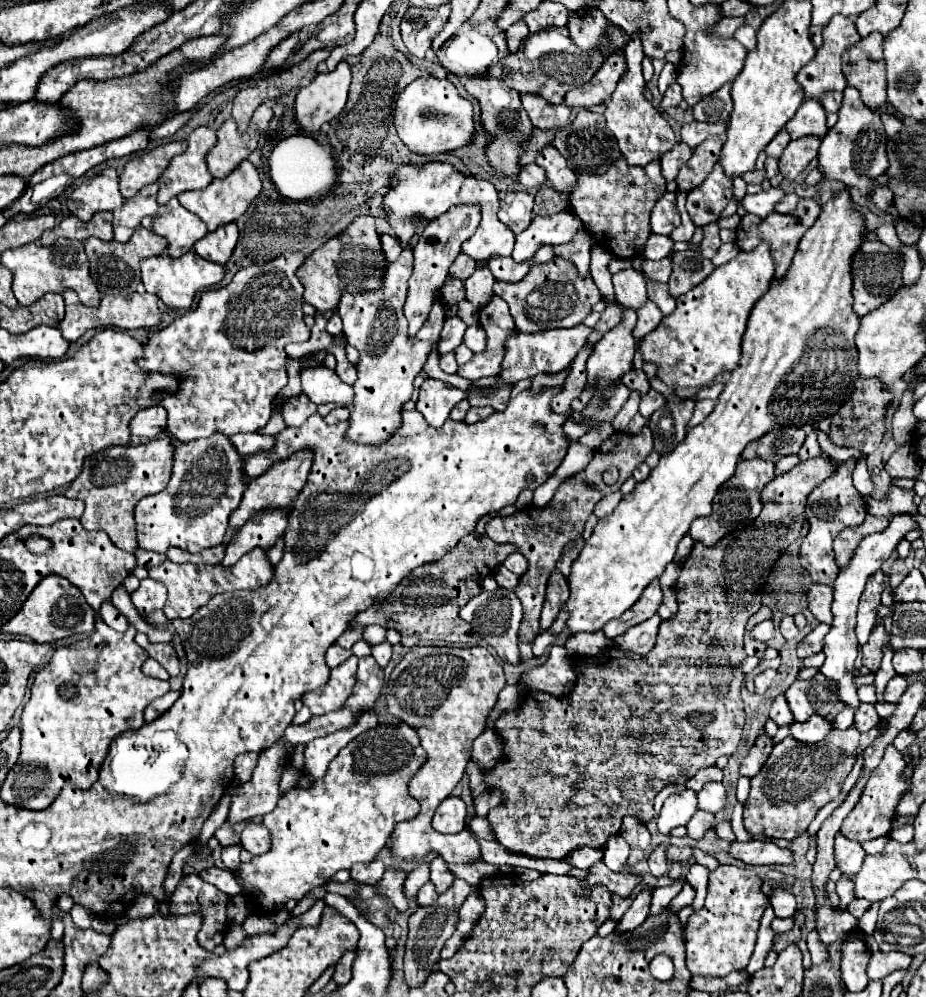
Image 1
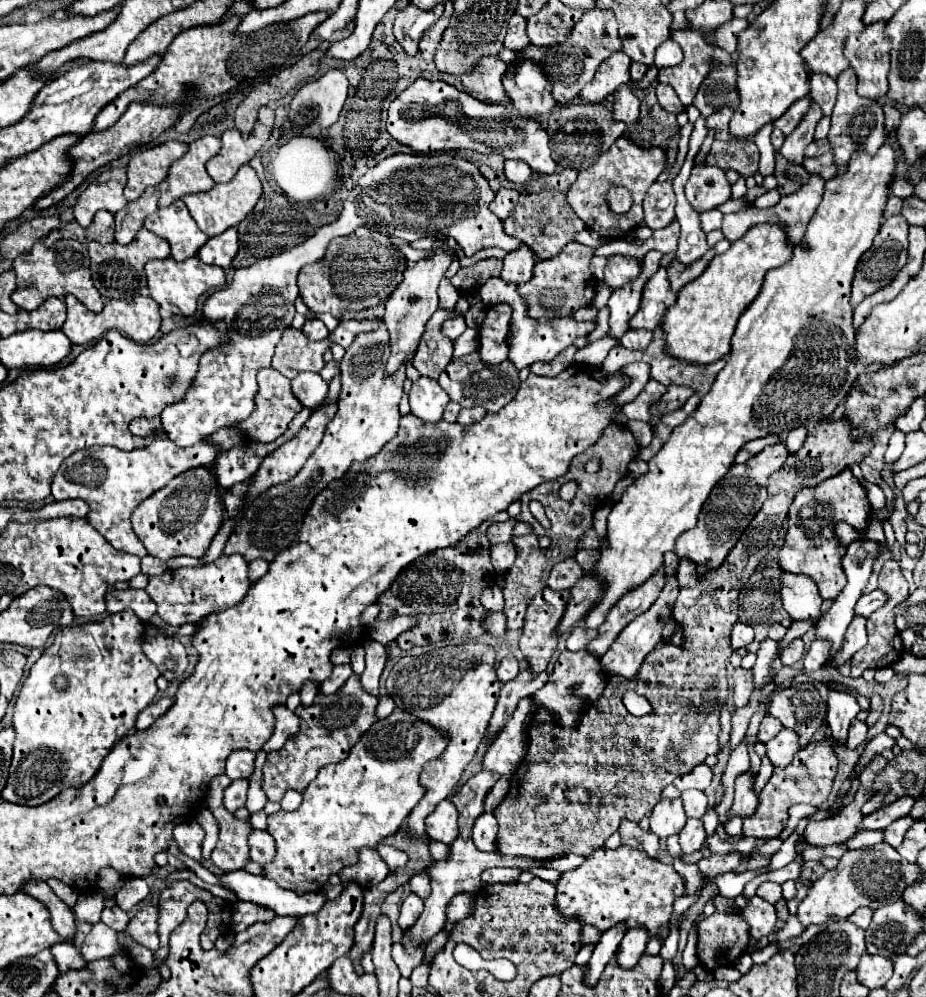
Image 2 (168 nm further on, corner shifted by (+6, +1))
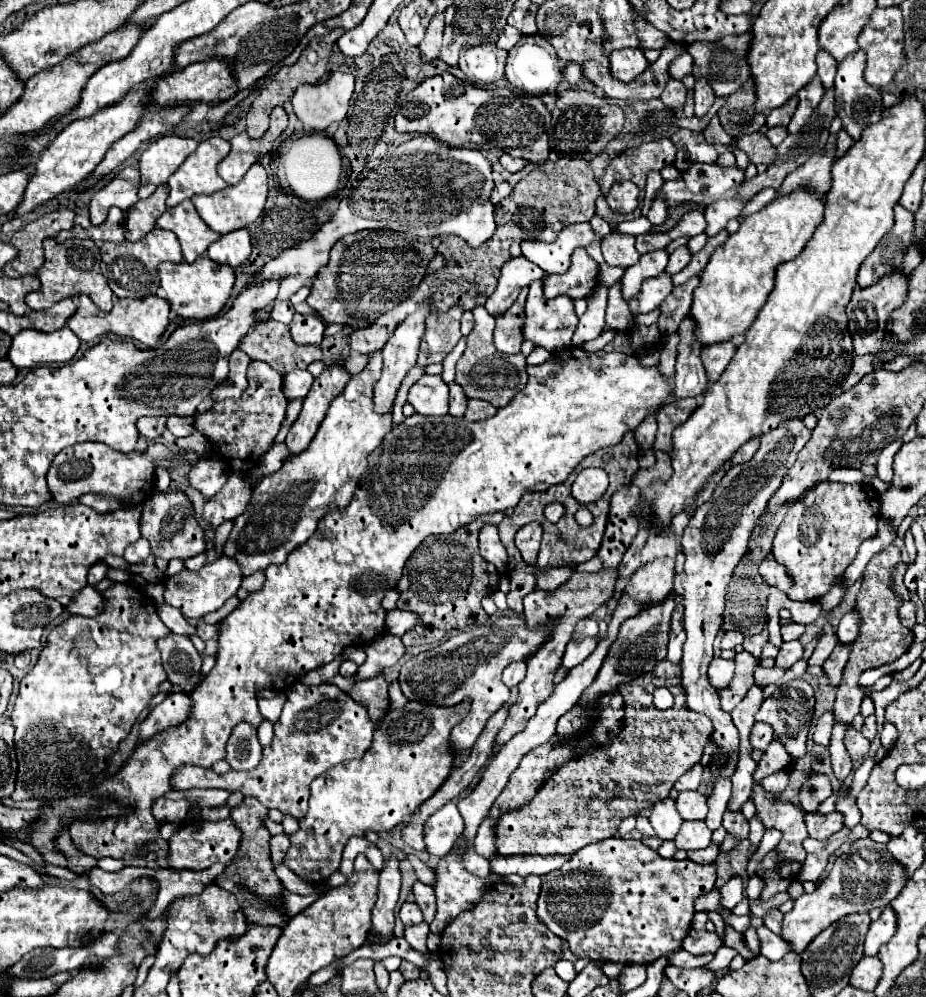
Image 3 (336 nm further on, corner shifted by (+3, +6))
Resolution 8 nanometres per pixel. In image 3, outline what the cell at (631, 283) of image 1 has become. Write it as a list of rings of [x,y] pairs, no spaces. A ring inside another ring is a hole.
[[[614,231],[602,239],[602,255],[608,265],[618,265],[618,267],[636,265],[640,259],[640,253],[634,247],[634,237]]]

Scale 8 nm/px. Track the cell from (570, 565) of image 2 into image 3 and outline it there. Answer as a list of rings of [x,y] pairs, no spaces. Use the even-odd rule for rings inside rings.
[[[564,567],[564,569],[540,569],[540,573],[536,573],[536,589],[542,591],[554,591],[558,589],[564,581],[568,581],[568,577],[572,575],[572,569]]]

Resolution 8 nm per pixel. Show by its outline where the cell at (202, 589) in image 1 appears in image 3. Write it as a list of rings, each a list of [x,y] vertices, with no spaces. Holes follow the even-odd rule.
[[[220,557],[214,563],[204,565],[200,571],[182,569],[178,575],[170,577],[166,581],[164,599],[166,599],[168,605],[180,609],[180,613],[186,619],[200,619],[206,613],[220,609],[226,599],[230,599],[232,595],[236,595],[236,591],[240,589],[240,583],[242,583],[240,565],[236,565],[236,561],[232,561],[230,557]]]

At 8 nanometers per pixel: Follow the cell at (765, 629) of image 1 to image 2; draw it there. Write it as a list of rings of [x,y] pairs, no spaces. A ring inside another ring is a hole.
[[[737,622],[735,628],[733,628],[733,632],[731,632],[731,646],[735,650],[745,648],[745,646],[749,646],[753,642],[753,638],[755,638],[753,626],[751,624],[743,624],[743,622]]]

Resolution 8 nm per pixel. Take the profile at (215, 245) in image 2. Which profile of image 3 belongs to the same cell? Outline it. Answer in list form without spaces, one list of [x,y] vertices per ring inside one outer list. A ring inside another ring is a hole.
[[[236,229],[232,233],[222,235],[208,247],[208,255],[216,263],[226,263],[230,267],[242,265],[252,253],[250,233],[246,229]]]

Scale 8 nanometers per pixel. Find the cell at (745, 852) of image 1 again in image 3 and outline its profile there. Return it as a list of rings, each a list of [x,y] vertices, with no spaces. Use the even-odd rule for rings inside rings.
[[[612,837],[580,849],[562,869],[542,877],[536,915],[556,937],[568,943],[576,957],[590,955],[596,961],[648,965],[682,947],[694,917],[694,899],[714,889],[714,873],[716,867],[712,863],[698,865],[688,859],[664,859],[642,841]]]

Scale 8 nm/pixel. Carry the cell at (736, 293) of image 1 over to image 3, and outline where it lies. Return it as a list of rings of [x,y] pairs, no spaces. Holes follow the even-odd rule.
[[[808,187],[796,189],[790,195],[778,195],[758,213],[740,221],[740,229],[714,251],[710,263],[700,275],[700,285],[694,291],[690,315],[698,325],[696,337],[704,345],[730,341],[732,335],[748,331],[770,291],[780,263],[792,261],[812,237],[814,229],[824,219],[826,197],[812,193]]]

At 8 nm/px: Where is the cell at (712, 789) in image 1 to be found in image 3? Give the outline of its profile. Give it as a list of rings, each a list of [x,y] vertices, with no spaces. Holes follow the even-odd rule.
[[[682,791],[676,797],[676,809],[684,821],[702,821],[708,813],[706,797],[698,791]]]

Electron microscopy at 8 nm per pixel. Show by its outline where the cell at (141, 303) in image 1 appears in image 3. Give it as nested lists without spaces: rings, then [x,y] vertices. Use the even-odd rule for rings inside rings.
[[[80,295],[78,303],[80,303],[78,311],[68,319],[68,327],[76,333],[76,337],[80,341],[92,341],[92,339],[98,339],[102,335],[112,333],[112,335],[118,335],[122,339],[132,339],[132,341],[140,343],[144,349],[152,349],[170,323],[170,319],[168,319],[170,305],[168,305],[168,301],[164,301],[156,295],[150,295],[146,299],[118,299],[110,313],[100,311],[90,301],[88,295]]]

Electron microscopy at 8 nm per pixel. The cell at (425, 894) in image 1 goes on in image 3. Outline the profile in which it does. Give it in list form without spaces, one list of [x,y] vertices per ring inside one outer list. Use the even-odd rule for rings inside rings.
[[[404,903],[400,907],[400,919],[404,925],[418,925],[422,923],[422,913],[416,903]]]

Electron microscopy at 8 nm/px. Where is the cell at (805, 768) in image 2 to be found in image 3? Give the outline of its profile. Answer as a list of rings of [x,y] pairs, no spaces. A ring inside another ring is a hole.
[[[816,773],[804,781],[802,791],[800,791],[800,805],[806,813],[810,813],[810,811],[816,811],[818,805],[826,801],[830,795],[832,795],[830,779],[826,775]]]

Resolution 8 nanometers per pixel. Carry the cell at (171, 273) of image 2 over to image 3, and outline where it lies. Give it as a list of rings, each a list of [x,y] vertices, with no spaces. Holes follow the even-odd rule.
[[[198,257],[194,263],[162,263],[158,267],[162,289],[166,291],[166,299],[180,317],[186,319],[210,319],[216,317],[224,305],[228,303],[228,297],[234,287],[234,269],[228,265],[220,265],[212,261],[210,257]]]

